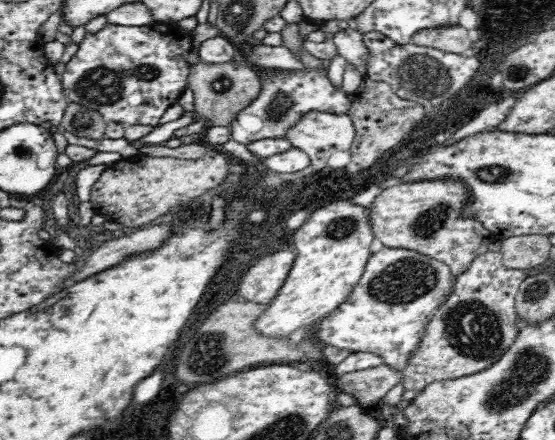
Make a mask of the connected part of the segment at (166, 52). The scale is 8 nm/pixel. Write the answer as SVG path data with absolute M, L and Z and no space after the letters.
M156 21L140 27L106 23L102 31L86 33L76 54L66 63L61 80L62 92L69 102L98 111L107 122L158 126L164 111L178 103L180 95L187 88L191 65L186 57L191 49L190 32L177 25Z

